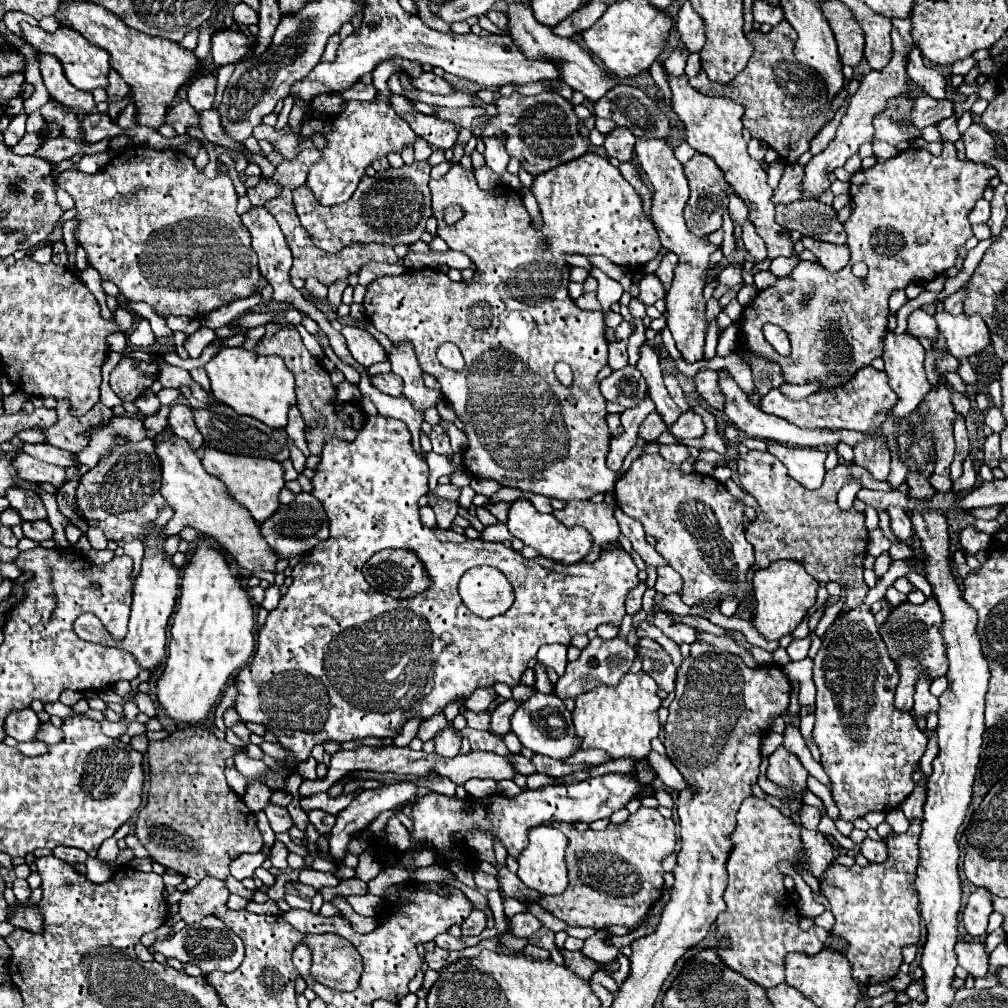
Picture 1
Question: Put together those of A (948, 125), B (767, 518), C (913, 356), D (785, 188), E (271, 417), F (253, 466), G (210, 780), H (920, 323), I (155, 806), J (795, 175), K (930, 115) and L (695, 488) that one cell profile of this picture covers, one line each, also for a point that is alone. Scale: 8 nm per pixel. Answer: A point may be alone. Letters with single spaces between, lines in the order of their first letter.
A
B
C
D J
E
F
G I
H
K
L

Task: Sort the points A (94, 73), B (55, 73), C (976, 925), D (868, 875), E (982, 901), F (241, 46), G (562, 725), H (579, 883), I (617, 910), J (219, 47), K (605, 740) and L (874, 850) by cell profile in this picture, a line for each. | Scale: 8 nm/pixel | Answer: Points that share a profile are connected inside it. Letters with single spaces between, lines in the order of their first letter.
A
B
C E
D
F J
G
H I
K
L

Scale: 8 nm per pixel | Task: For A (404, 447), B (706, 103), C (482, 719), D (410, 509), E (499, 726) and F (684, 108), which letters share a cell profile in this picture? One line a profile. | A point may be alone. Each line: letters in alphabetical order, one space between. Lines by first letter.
A D
B F
C
E

